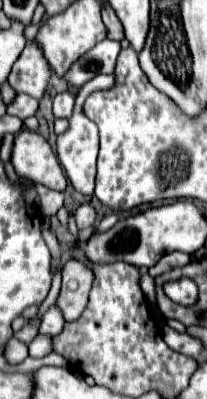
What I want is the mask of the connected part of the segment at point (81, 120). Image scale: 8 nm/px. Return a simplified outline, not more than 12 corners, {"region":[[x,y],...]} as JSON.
{"region":[[96,76],[78,96],[70,128],[58,136],[58,160],[80,194],[94,192],[98,128],[84,100],[110,88]]}

